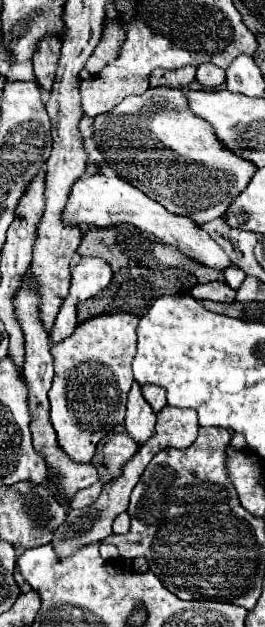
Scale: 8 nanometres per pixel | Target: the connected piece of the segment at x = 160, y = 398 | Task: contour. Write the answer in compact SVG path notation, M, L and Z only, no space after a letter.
M142 385L142 393L144 393L146 401L150 403L150 407L156 413L166 405L166 389L164 387L158 387L158 385Z

